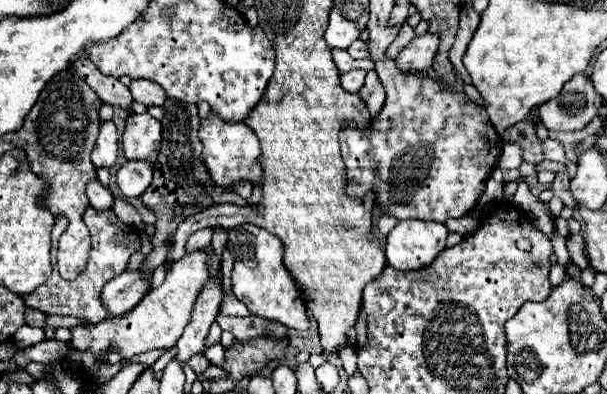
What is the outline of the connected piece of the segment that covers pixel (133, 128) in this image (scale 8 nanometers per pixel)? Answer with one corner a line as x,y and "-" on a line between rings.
130,113
126,117
126,131
122,135
122,147
126,159
144,159
154,163
160,151
162,125
150,113

